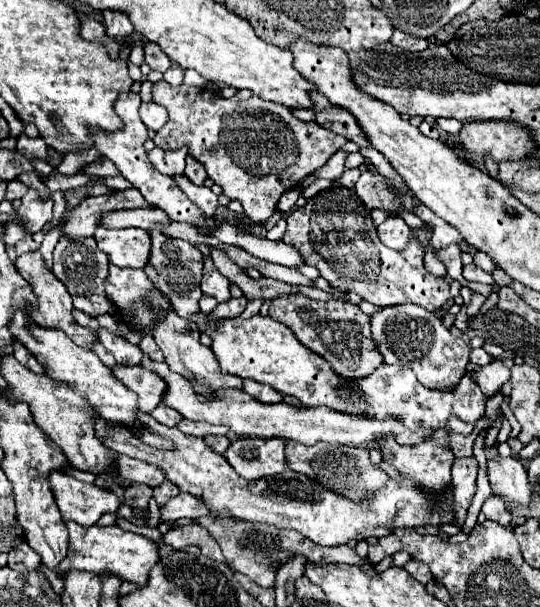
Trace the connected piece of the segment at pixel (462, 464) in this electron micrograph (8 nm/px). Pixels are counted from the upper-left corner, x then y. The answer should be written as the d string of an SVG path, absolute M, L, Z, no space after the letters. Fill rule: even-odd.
M467 457L467 459L455 459L453 463L453 503L451 503L451 511L453 511L453 523L443 525L443 533L453 535L461 531L461 525L465 521L467 509L471 505L471 499L475 495L475 477L477 477L477 461L475 457Z

